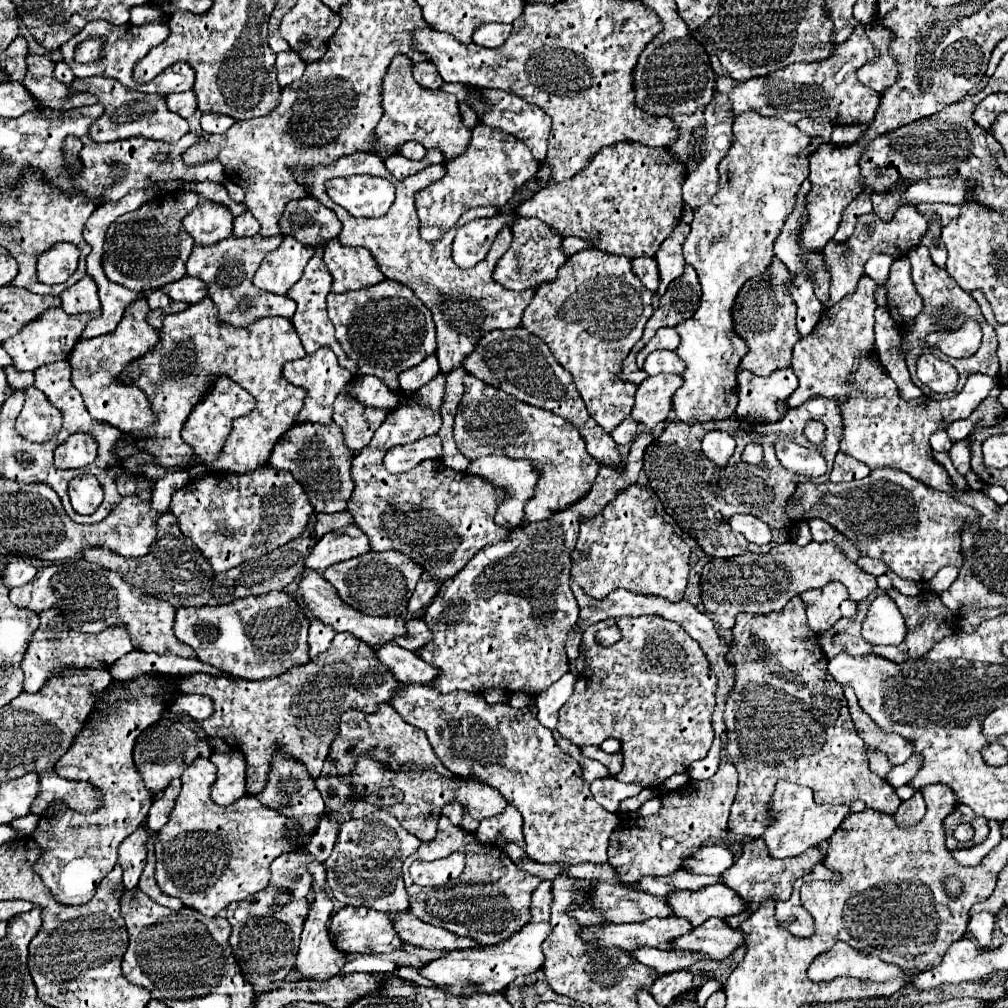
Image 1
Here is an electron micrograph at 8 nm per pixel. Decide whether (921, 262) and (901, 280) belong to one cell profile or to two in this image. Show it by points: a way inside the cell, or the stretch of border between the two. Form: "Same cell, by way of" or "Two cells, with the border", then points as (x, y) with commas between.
Two cells, with the border (900, 326), (907, 326), (913, 323), (923, 308), (923, 300), (916, 290), (911, 275), (912, 265), (907, 255)

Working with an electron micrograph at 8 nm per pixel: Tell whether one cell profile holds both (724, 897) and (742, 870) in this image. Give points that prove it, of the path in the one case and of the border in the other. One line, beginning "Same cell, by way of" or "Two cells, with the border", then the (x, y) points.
Two cells, with the border (723, 883), (732, 888), (734, 892), (737, 892), (738, 896), (741, 896), (747, 902), (749, 908), (749, 910), (742, 912), (740, 915), (725, 919)

